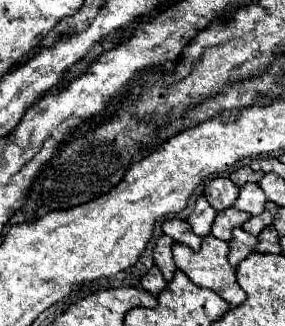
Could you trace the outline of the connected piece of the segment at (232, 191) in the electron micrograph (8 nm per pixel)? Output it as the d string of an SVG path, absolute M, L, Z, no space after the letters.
M214 178L206 184L204 196L214 210L230 208L238 196L238 186L230 178Z

